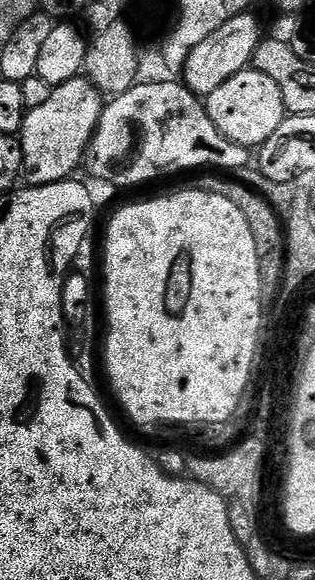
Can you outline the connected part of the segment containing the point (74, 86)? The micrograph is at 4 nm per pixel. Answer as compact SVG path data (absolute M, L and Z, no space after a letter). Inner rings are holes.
M78 76L67 84L53 87L51 96L40 108L28 111L22 120L19 141L23 152L23 182L26 187L46 186L72 179L85 160L89 141L101 119L103 95L89 79Z

